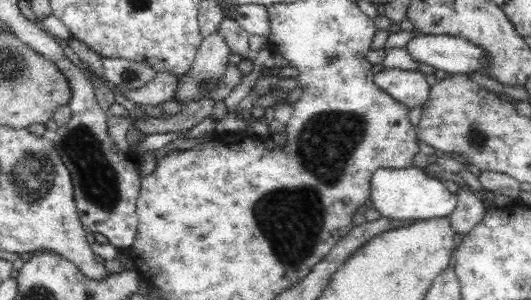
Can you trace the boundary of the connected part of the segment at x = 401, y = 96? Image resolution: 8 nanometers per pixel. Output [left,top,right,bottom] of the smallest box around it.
[375,69,431,109]

